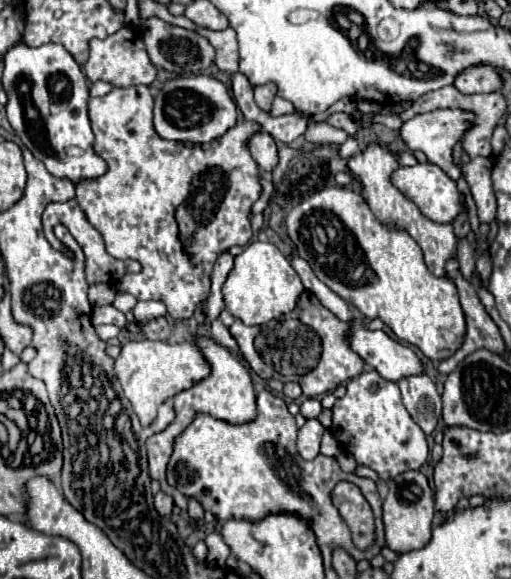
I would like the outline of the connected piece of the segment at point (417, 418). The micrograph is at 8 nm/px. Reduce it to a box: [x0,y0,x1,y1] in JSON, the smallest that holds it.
[398,374,442,434]

